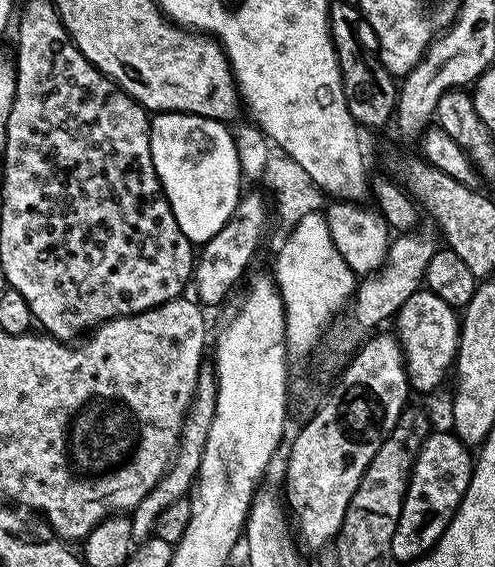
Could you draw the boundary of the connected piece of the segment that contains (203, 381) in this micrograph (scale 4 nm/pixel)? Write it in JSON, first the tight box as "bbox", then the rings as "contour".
{"bbox":[130,364,219,544],"contour":[[[204,364],[199,369],[197,388],[193,392],[193,400],[189,404],[187,415],[183,421],[179,447],[175,450],[175,458],[171,462],[171,467],[164,472],[161,480],[157,480],[153,492],[149,492],[149,496],[145,496],[141,500],[141,504],[137,504],[134,510],[130,511],[131,535],[135,544],[144,542],[154,535],[157,520],[167,511],[169,504],[190,495],[191,488],[195,485],[195,478],[201,468],[201,456],[205,452],[205,440],[209,440],[209,428],[213,428],[218,387],[219,385],[215,382],[214,369],[210,365]]]}

